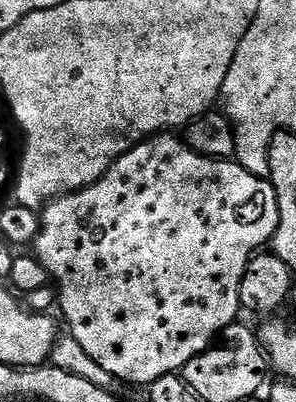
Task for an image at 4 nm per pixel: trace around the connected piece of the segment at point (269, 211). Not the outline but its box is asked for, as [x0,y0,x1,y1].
[33,133,279,385]

